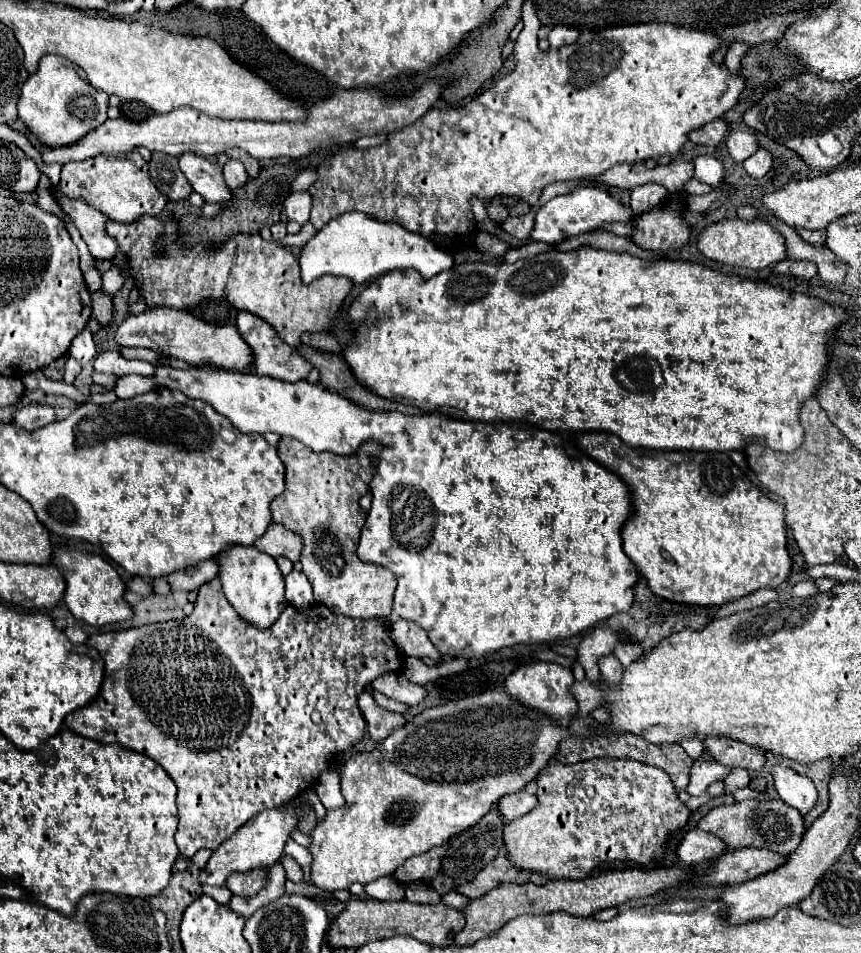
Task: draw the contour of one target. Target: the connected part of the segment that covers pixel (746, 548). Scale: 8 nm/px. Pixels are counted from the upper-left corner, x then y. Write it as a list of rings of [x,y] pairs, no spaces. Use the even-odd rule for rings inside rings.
[[[609,432],[579,434],[575,444],[631,488],[633,514],[621,530],[623,550],[647,578],[649,588],[655,594],[673,602],[713,606],[743,598],[759,588],[777,588],[787,580],[791,558],[785,548],[783,504],[767,498],[727,454],[631,448]]]

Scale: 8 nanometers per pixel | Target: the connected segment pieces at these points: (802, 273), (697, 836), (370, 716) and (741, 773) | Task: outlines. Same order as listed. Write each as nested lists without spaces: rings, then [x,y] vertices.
[[[781,260],[779,264],[775,264],[775,272],[781,272],[781,274],[793,274],[797,278],[813,278],[817,276],[817,266],[813,262],[807,262],[807,260]]]
[[[699,828],[689,830],[677,844],[677,860],[695,866],[699,862],[707,862],[711,858],[717,858],[725,852],[725,844],[719,838],[713,838],[713,834],[701,832]]]
[[[363,692],[359,696],[357,704],[367,720],[367,730],[369,730],[369,736],[373,742],[385,740],[389,736],[389,730],[397,730],[397,726],[403,726],[407,722],[401,714],[379,708],[369,692]]]
[[[735,768],[731,774],[725,778],[725,794],[731,794],[737,788],[743,788],[749,784],[749,772],[745,768]]]

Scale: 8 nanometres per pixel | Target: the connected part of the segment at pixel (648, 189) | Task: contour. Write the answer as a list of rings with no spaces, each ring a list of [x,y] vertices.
[[[643,184],[643,186],[635,188],[631,192],[633,214],[639,216],[639,214],[643,214],[647,210],[657,208],[663,202],[665,196],[667,196],[667,190],[663,186],[659,186],[659,184]]]

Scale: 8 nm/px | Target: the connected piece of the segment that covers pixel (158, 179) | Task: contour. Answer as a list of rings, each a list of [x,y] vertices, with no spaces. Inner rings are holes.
[[[153,152],[149,160],[149,176],[157,190],[169,200],[183,200],[193,192],[185,174],[181,174],[181,168],[177,166],[177,158],[169,158],[169,154]]]

